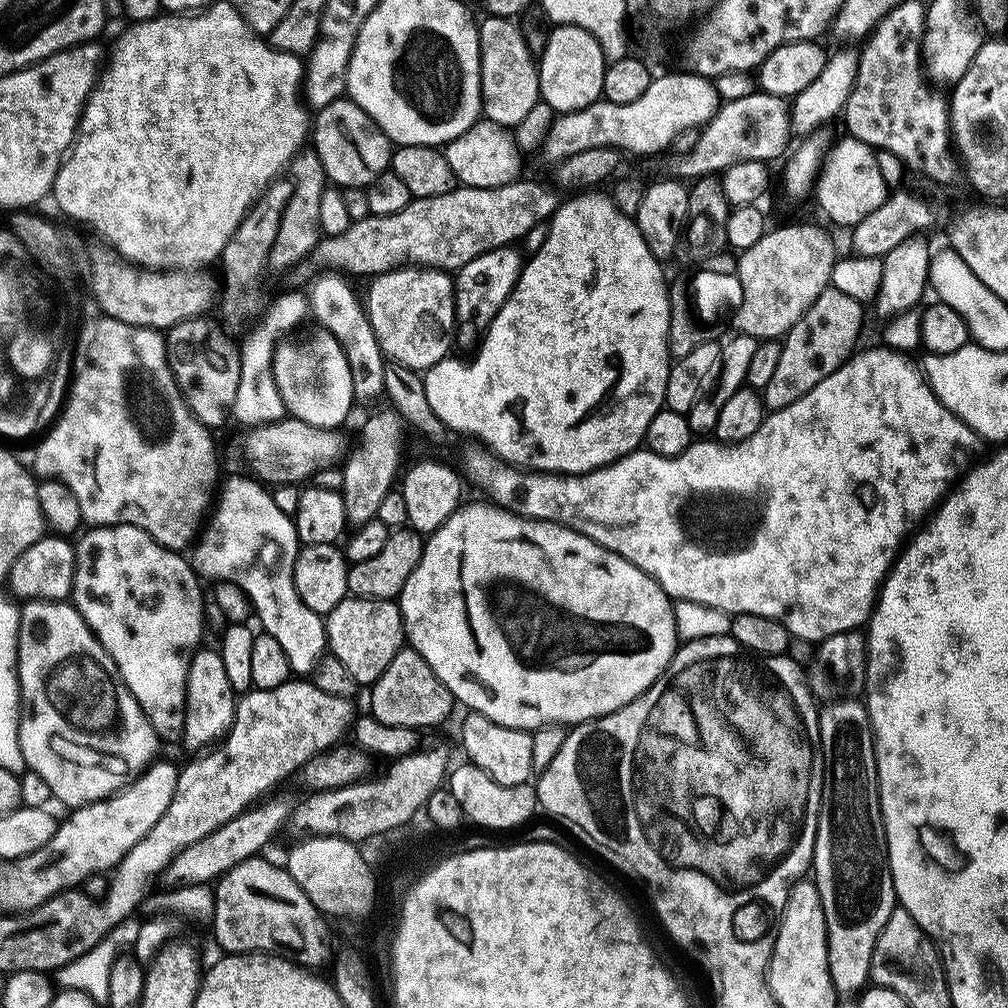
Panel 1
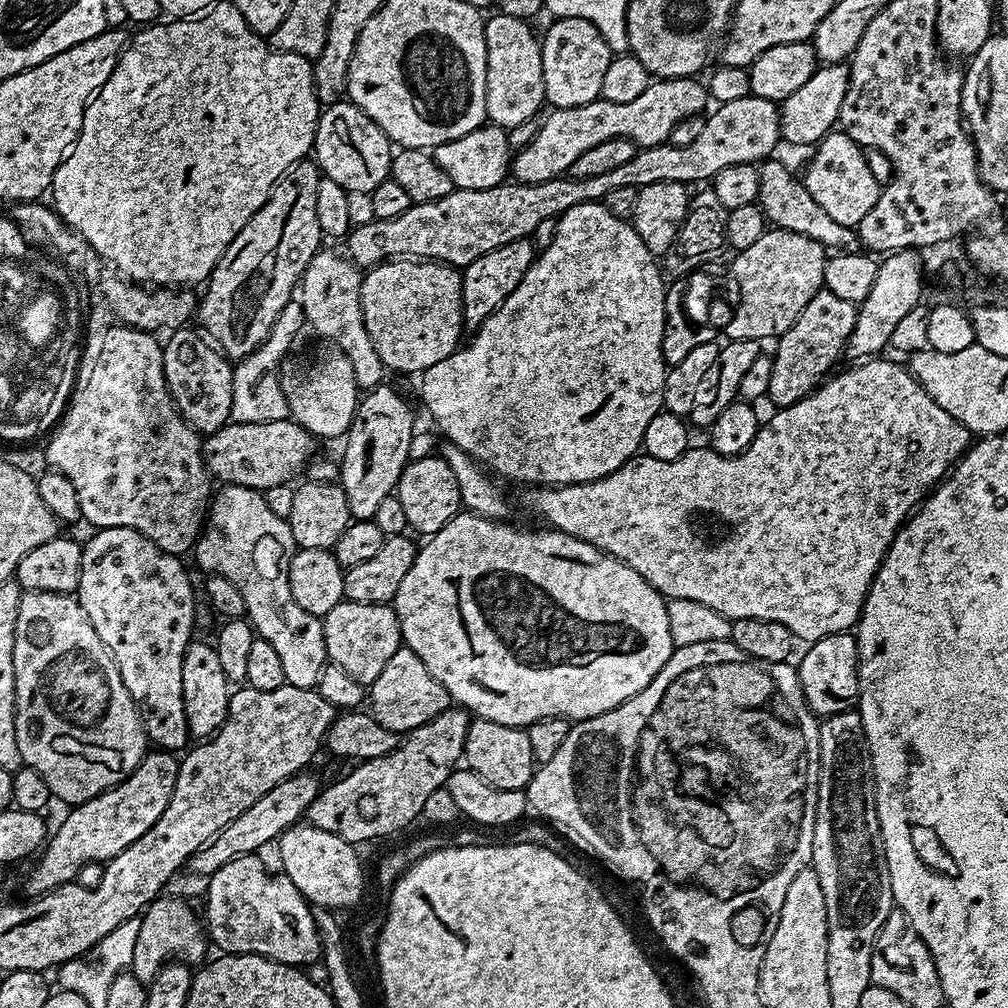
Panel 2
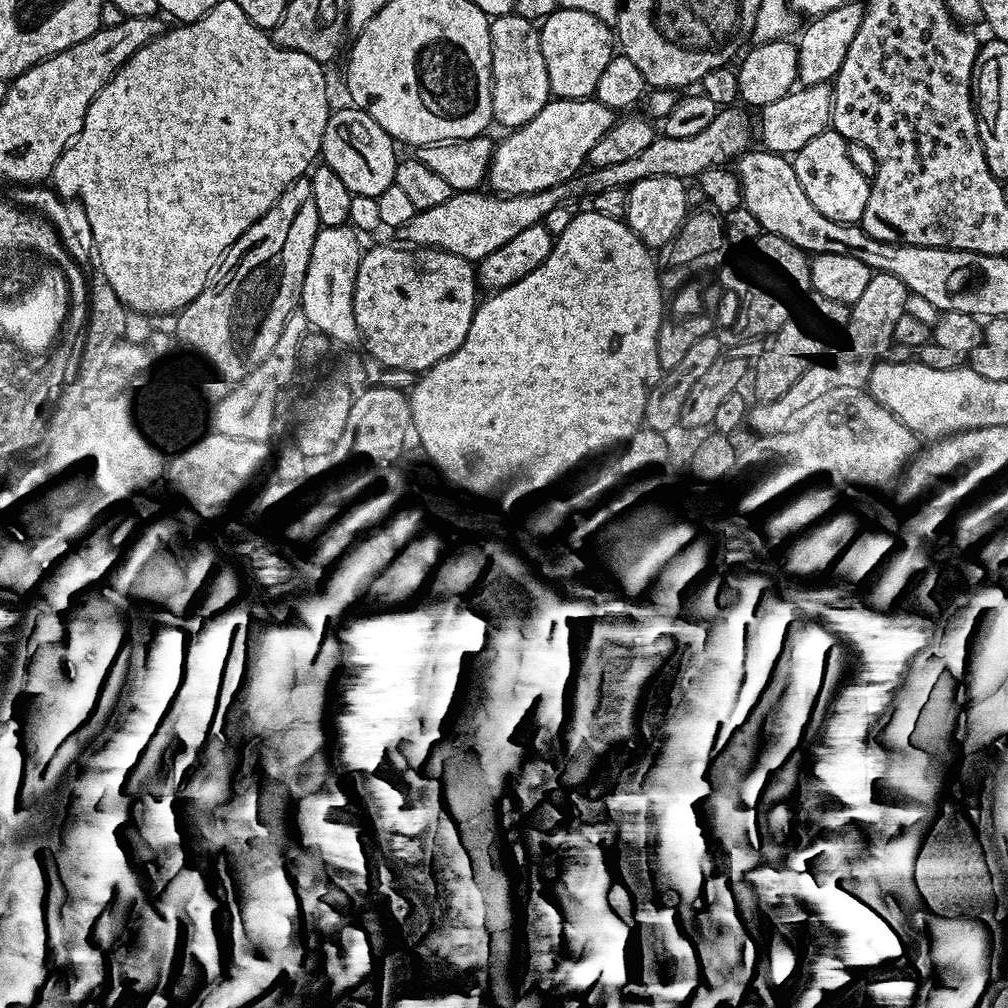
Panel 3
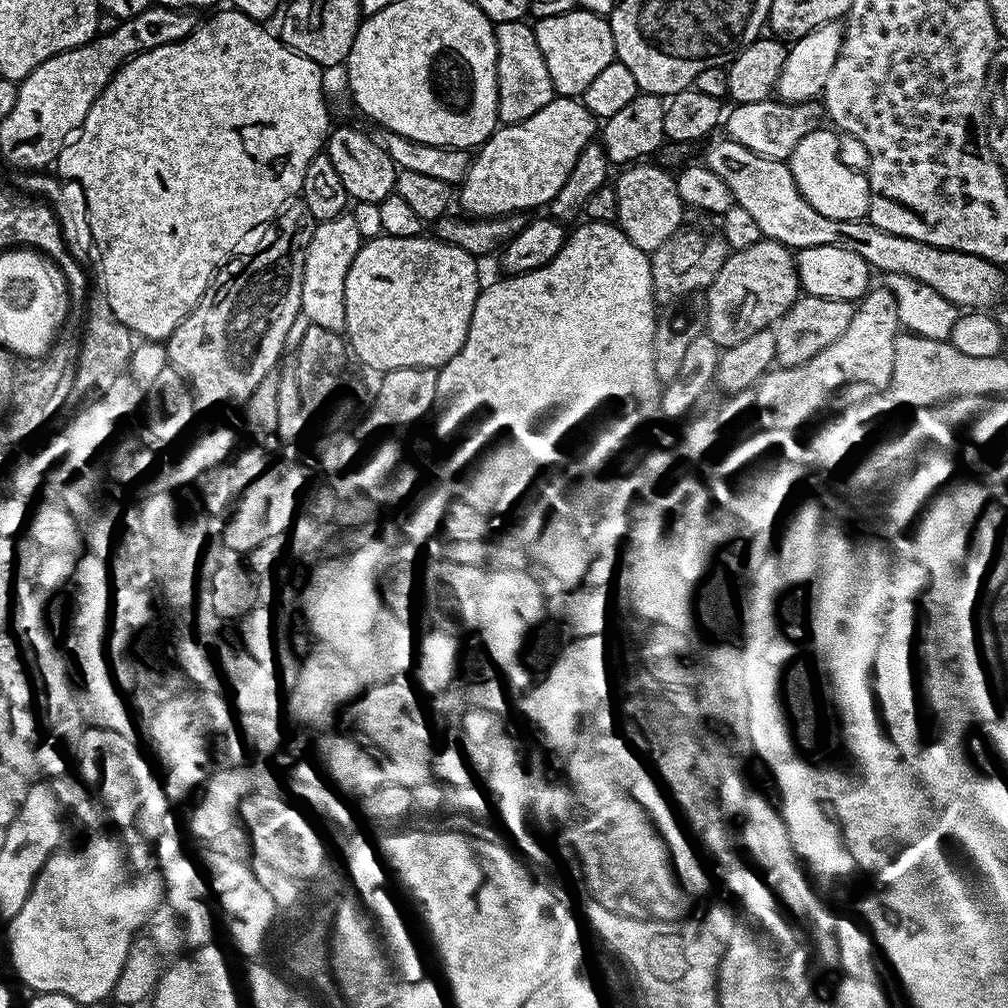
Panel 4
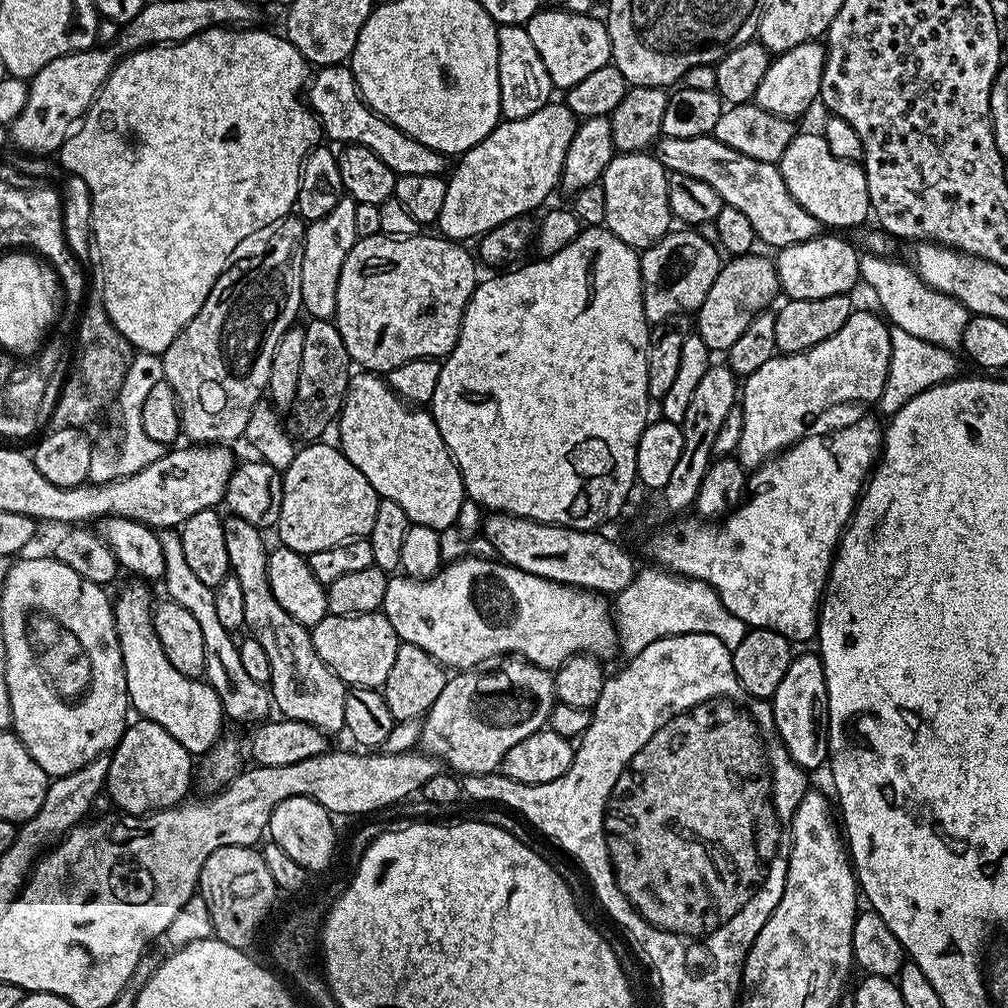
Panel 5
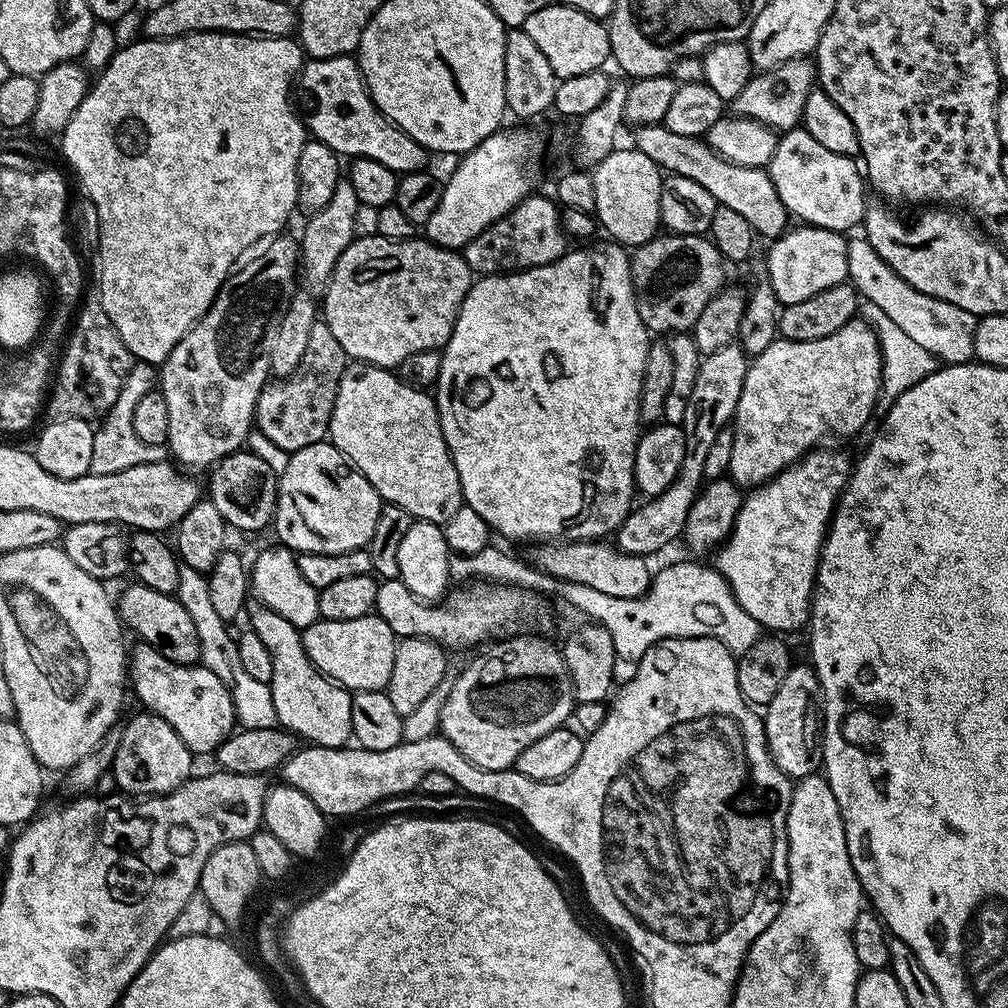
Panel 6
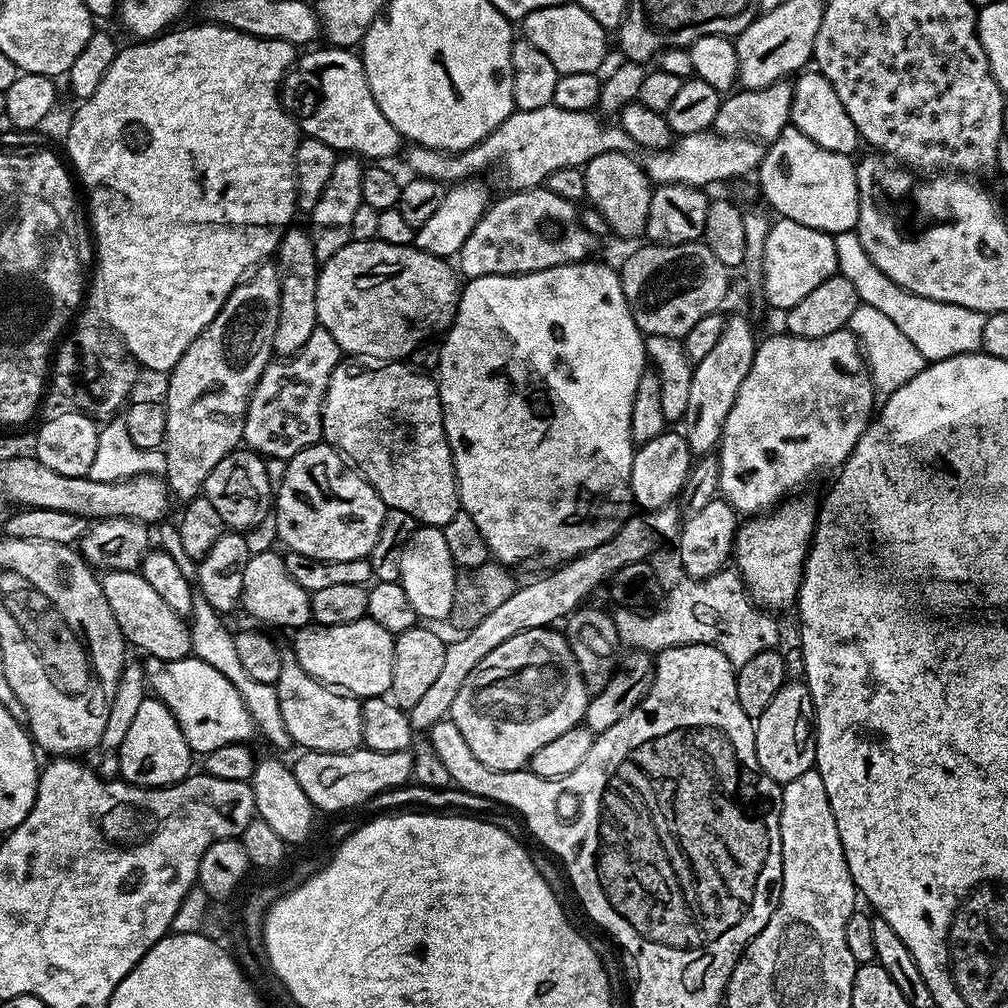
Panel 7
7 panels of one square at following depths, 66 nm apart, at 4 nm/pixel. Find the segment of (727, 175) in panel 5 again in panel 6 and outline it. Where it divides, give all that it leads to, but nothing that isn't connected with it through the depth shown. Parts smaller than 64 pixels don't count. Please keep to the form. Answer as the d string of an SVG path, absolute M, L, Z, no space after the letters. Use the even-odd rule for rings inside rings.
M661 124L641 125L635 132L633 145L658 165L661 171L698 182L713 194L717 205L741 214L759 237L762 235L766 240L773 240L787 231L790 213L782 205L767 169L738 166L717 155L705 139L674 134Z

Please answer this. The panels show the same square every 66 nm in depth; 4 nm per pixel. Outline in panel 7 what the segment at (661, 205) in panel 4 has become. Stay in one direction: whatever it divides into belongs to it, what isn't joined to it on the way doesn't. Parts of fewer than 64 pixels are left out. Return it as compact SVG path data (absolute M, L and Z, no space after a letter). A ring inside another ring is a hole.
M627 151L598 154L583 167L587 203L600 211L609 229L620 236L636 236L639 232L641 235L647 229L654 187L644 171L643 163L628 155Z

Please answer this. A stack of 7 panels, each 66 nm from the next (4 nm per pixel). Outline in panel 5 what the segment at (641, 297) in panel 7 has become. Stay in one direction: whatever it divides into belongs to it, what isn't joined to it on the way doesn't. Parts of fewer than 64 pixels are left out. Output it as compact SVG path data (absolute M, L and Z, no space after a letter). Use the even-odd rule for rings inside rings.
M669 230L652 248L639 253L644 313L652 326L671 321L671 316L680 316L683 312L695 313L706 294L710 294L710 286L714 286L714 278L720 273L722 256L709 237L708 241L696 230L676 231Z

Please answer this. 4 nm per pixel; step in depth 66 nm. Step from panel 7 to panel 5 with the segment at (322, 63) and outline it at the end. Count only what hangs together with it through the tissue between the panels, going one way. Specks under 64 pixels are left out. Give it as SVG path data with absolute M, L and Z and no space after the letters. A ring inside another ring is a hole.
M331 64L329 68L320 68L311 77L306 88L306 100L315 117L320 121L320 127L325 137L337 140L340 146L360 144L368 148L397 176L406 174L434 174L441 175L445 170L445 153L434 150L430 146L422 146L414 138L410 138L402 130L398 130L388 120L383 120L378 113L373 112L360 99L360 87L352 76L351 67L344 64Z

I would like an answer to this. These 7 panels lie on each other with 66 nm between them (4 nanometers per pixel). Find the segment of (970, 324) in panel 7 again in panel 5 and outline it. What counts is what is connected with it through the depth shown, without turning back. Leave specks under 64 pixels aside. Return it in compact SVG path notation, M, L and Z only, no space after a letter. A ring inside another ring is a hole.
M869 254L860 257L860 278L870 291L876 295L880 303L879 311L886 317L887 323L893 328L906 330L906 334L914 334L914 338L922 338L934 346L942 346L949 350L956 350L964 343L964 331L970 319L970 308L968 304L958 302L954 297L942 294L934 290L927 280L922 279L909 267L907 263L899 264L898 259L886 256L873 256Z

